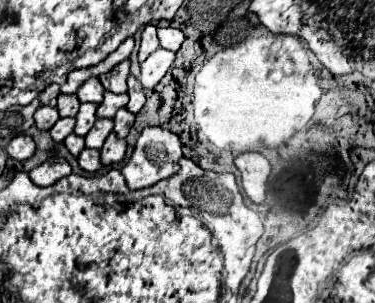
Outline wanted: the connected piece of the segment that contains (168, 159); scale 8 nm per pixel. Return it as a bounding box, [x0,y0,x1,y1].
[121,126,183,190]

